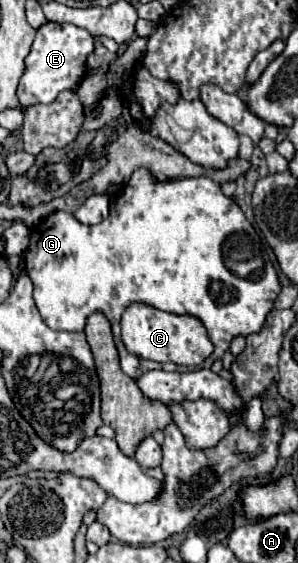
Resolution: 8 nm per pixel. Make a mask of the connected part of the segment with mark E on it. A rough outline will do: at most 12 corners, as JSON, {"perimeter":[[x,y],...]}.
{"perimeter":[[39,27],[17,87],[23,109],[51,103],[85,75],[93,37]]}

